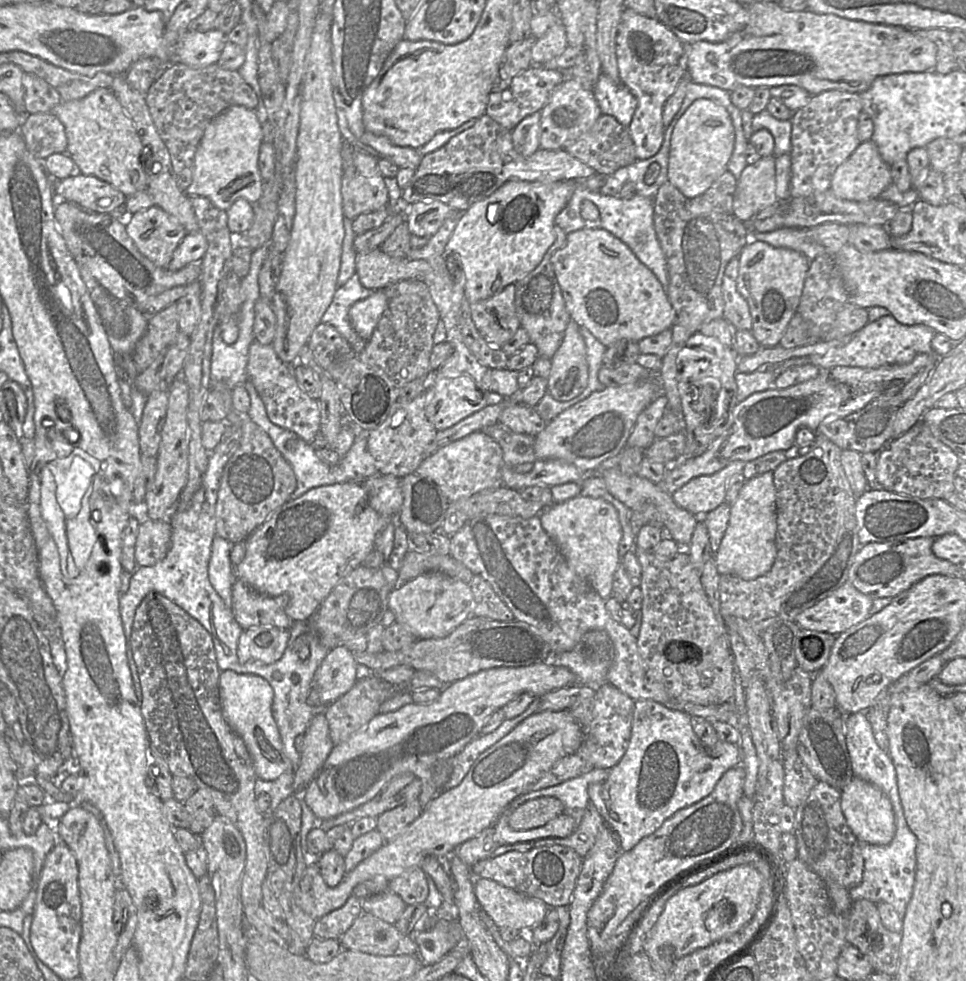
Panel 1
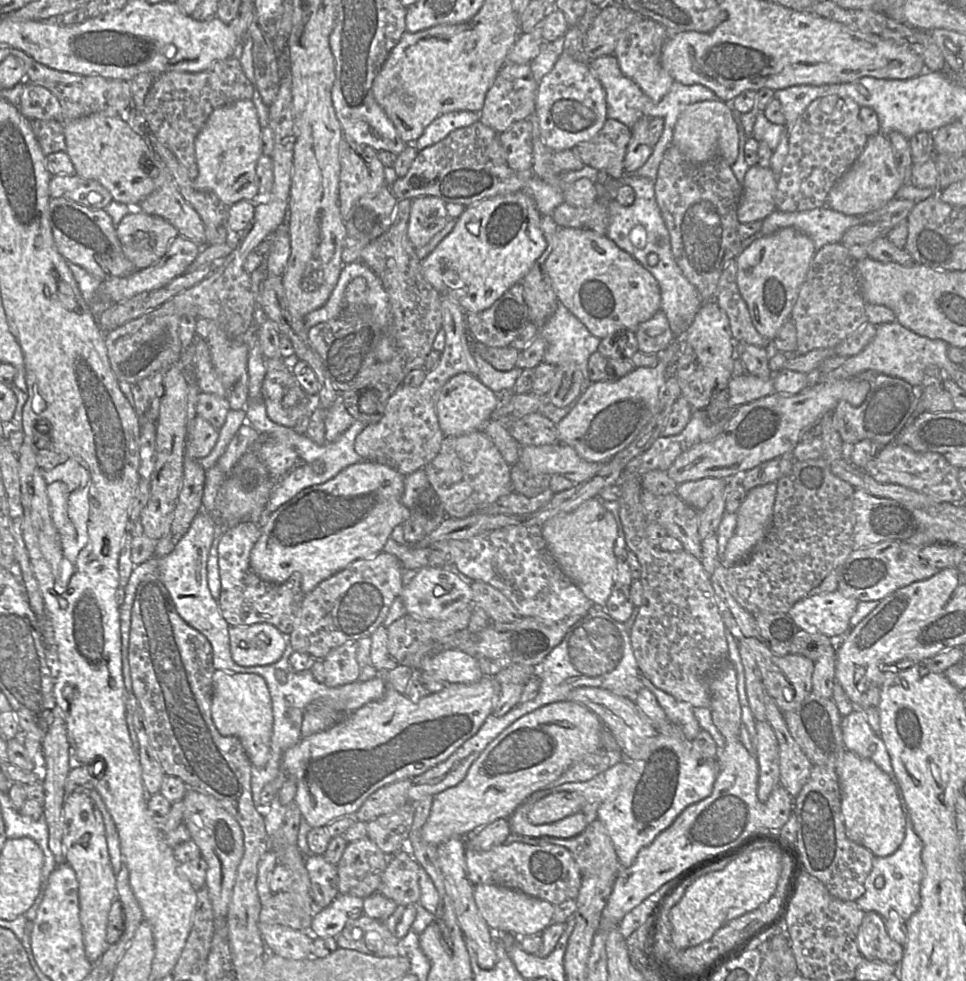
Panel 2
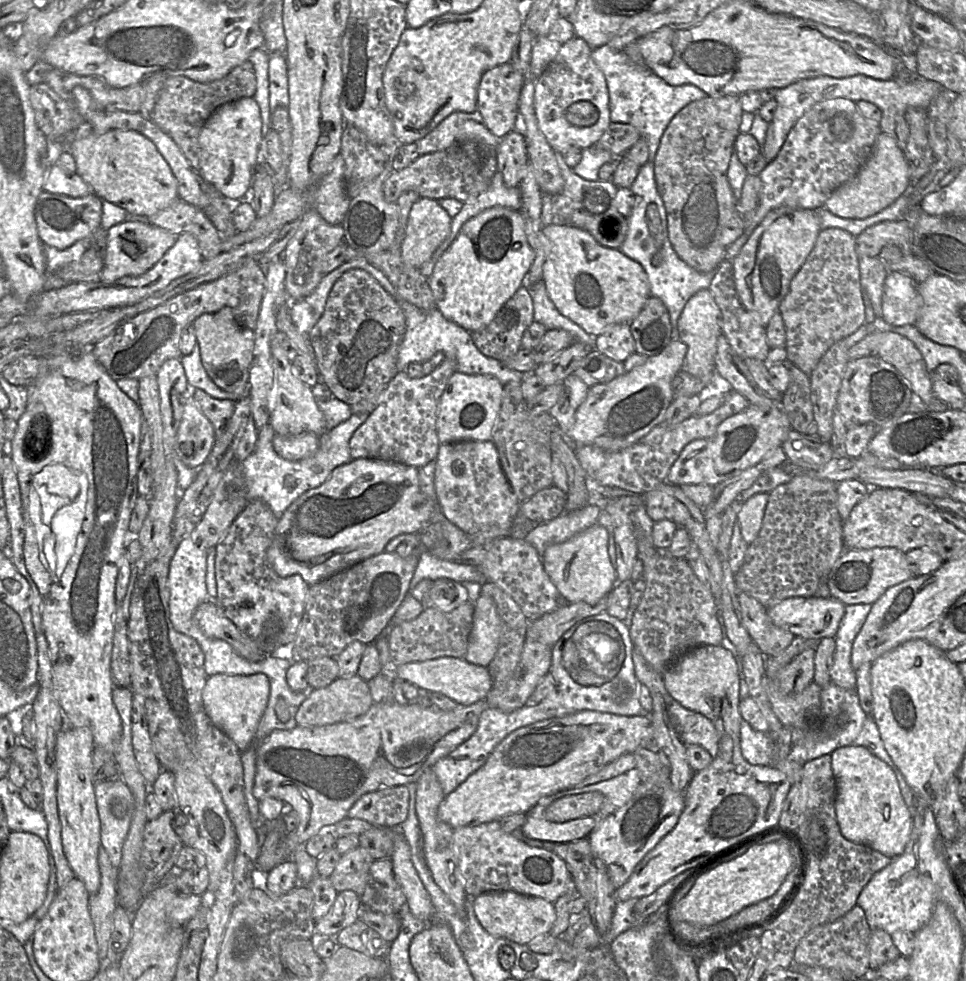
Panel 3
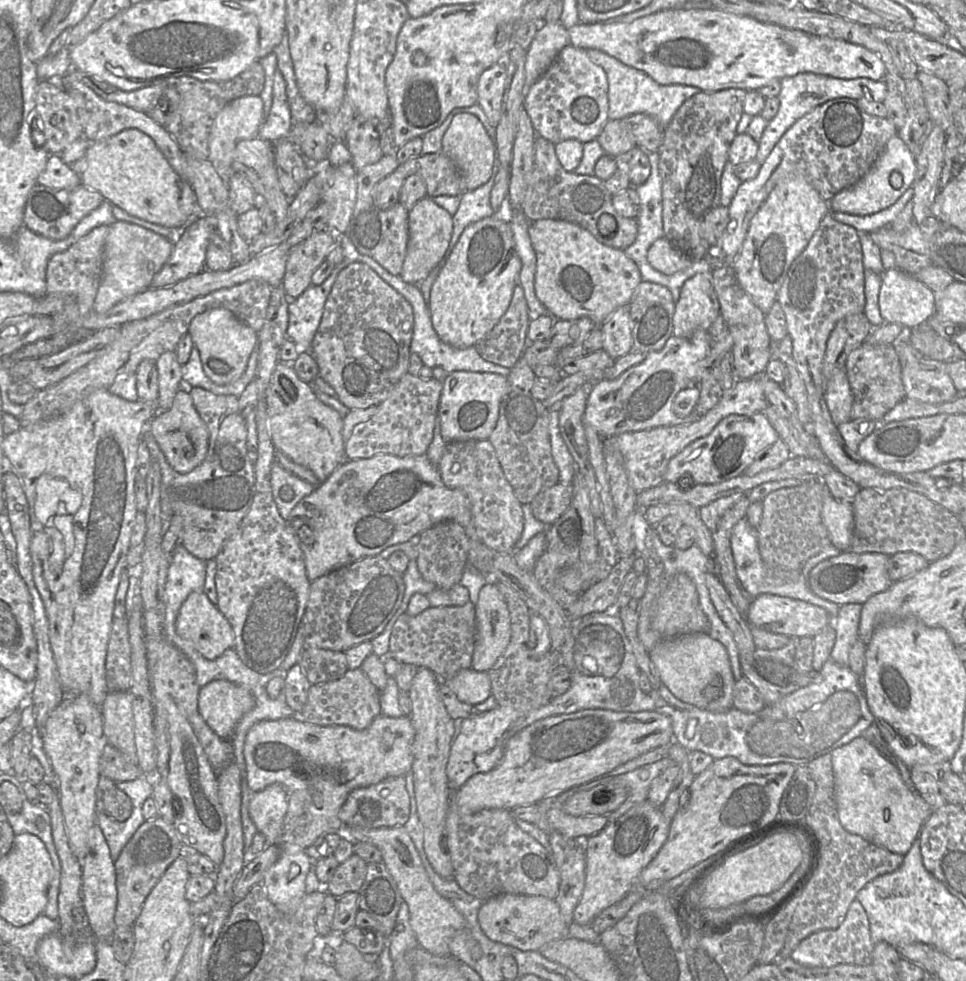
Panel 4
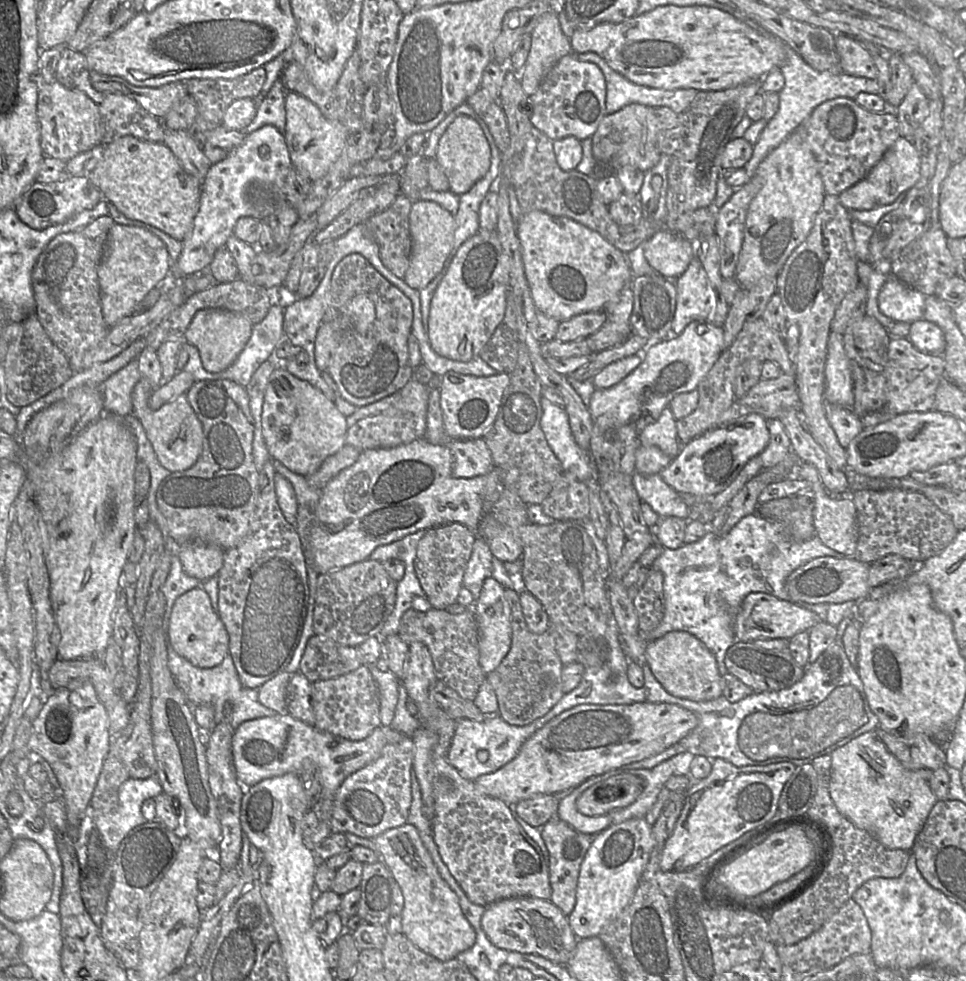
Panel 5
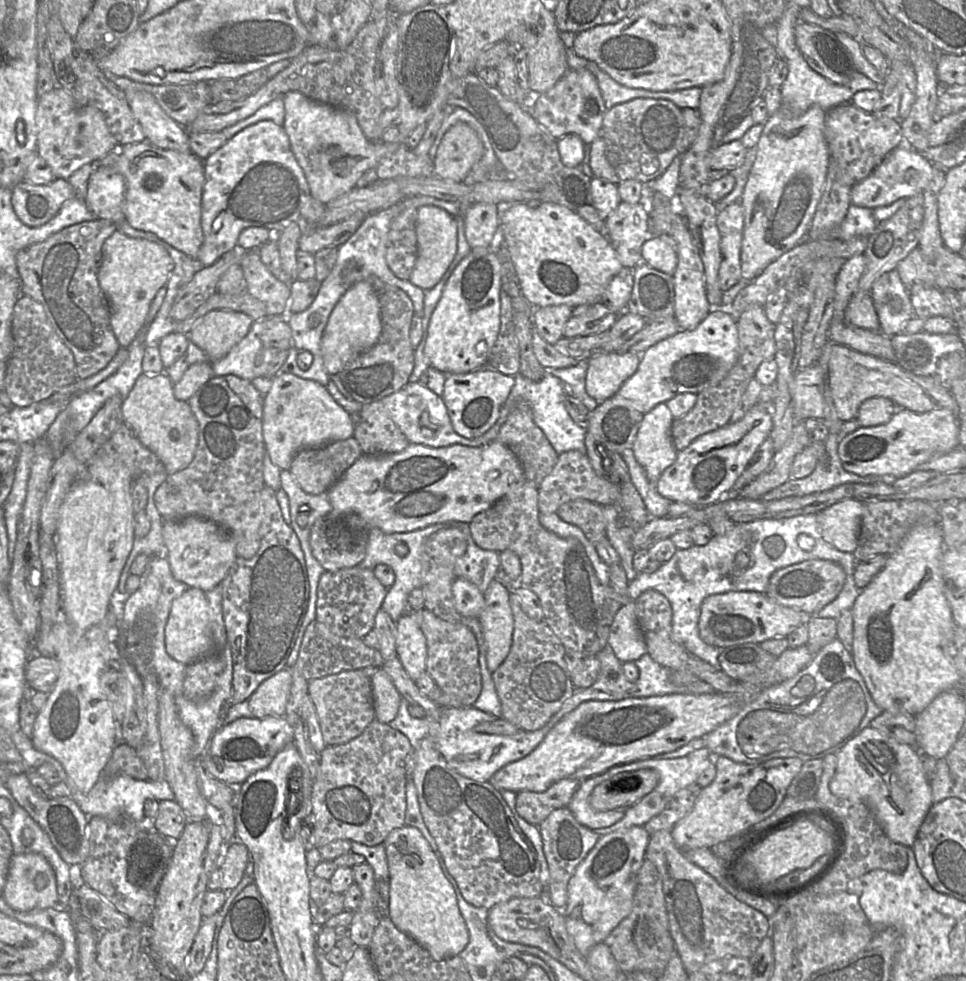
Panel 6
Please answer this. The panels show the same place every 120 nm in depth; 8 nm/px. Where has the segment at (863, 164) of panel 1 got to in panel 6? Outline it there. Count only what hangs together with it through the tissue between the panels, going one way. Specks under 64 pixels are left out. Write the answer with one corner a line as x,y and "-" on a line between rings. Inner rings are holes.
903,141
867,178
851,188
851,204
875,209
888,206
898,199
907,199
922,193
932,180
935,168
935,165
921,153
906,145

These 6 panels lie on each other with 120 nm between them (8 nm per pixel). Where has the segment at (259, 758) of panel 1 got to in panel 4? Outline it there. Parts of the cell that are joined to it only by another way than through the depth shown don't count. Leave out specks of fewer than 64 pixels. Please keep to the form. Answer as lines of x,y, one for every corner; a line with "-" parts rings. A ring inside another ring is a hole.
223,679
209,682
198,695
198,710
204,721
229,741
237,723
254,706
255,698
249,689

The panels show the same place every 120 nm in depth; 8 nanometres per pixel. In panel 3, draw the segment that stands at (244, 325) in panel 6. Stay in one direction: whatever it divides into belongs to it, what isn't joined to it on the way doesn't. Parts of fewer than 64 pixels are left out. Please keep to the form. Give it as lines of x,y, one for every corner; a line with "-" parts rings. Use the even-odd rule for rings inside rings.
224,307
215,313
204,313
192,323
200,348
202,365
213,383
238,399
249,397
249,367
252,362
254,332
241,326
232,309

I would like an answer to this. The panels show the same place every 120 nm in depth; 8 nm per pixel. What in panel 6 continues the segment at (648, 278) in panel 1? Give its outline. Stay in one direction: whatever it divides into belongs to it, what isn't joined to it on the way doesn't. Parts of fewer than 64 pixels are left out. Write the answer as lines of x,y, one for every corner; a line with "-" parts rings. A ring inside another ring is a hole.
550,202
498,204
500,242
513,263
521,292
531,306
579,305
601,302
609,282
623,265
605,234
594,229
582,217
565,206

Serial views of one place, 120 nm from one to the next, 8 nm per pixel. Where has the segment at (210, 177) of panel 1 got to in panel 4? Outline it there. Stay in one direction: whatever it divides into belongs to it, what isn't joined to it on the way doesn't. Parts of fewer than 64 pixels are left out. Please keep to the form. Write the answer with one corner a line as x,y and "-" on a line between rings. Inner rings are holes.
244,96
228,103
217,115
209,135
209,156
218,175
226,182
232,175
232,163
236,145
242,140
257,138
264,122
263,101
260,96

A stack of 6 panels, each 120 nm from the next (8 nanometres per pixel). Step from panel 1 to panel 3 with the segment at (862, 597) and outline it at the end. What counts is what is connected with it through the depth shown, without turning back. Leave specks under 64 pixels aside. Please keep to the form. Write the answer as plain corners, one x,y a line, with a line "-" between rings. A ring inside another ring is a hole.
791,597
767,608
772,622
795,636
820,640
837,634
846,605
828,597

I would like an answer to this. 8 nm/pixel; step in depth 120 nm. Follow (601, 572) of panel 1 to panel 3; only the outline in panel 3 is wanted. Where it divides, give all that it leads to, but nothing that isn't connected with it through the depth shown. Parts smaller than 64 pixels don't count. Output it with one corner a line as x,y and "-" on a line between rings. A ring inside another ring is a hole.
594,524
563,543
548,546
542,556
543,567
566,603
583,601
595,605
616,585
616,570
608,554
608,532

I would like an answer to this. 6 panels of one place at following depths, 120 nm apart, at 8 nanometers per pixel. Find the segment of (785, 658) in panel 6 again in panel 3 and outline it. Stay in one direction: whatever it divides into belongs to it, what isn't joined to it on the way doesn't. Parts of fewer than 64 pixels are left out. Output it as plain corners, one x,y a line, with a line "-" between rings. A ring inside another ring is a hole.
583,710
520,727
494,748
482,767
445,796
437,817
455,829
500,820
510,814
526,814
540,799
576,788
585,778
622,754
633,753
642,741
651,738
650,714
625,716

